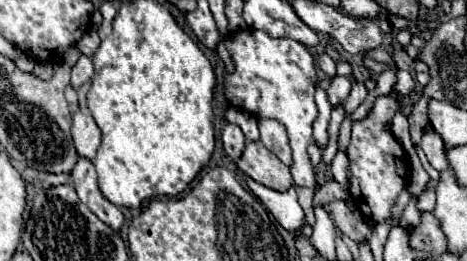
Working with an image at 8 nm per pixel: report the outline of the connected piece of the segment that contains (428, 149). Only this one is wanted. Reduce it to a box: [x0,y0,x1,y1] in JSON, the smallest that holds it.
[421,133,449,171]

